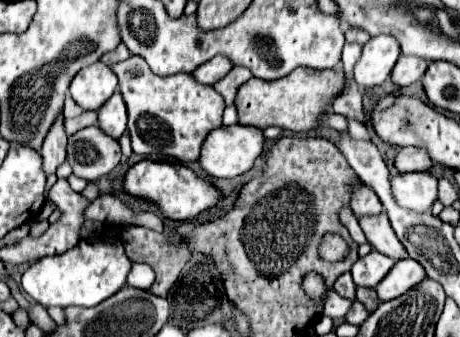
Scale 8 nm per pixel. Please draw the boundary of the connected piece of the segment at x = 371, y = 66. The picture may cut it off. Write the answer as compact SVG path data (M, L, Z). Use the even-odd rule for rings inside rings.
M382 34L370 38L362 46L362 56L354 66L354 80L362 88L372 88L390 78L390 72L400 56L400 44L394 36Z

